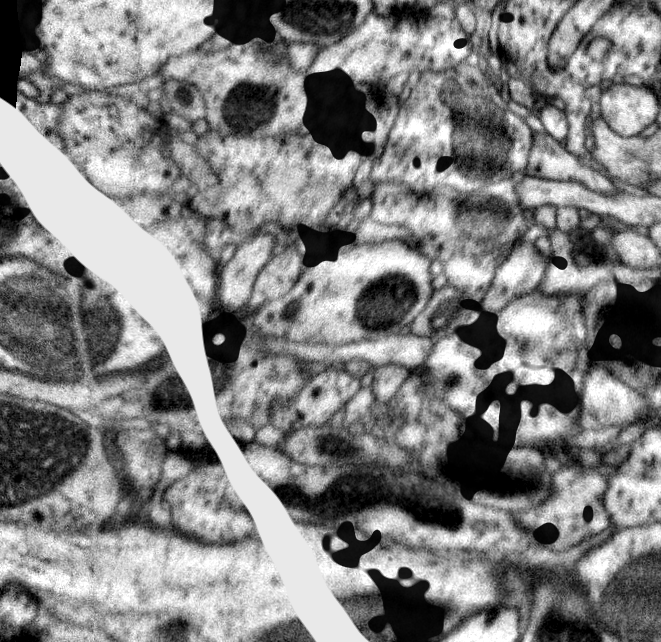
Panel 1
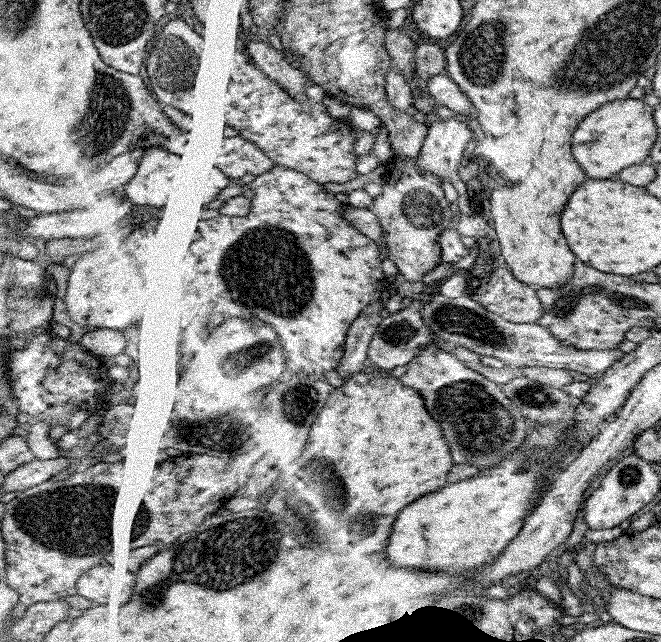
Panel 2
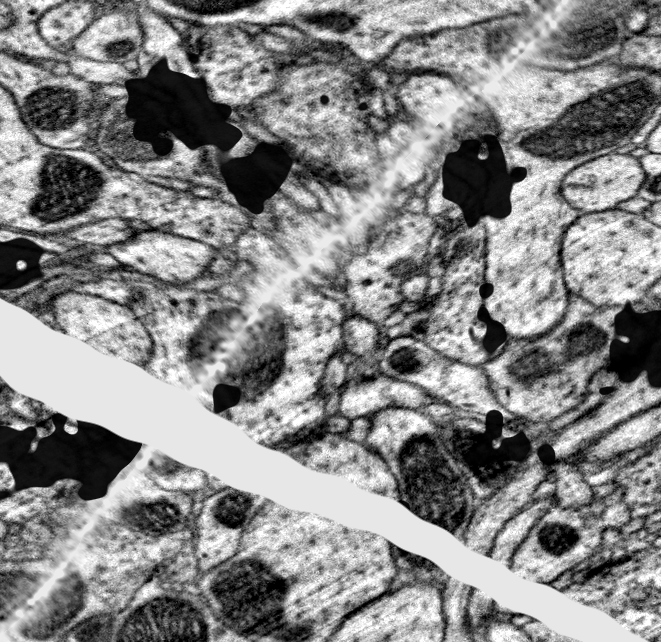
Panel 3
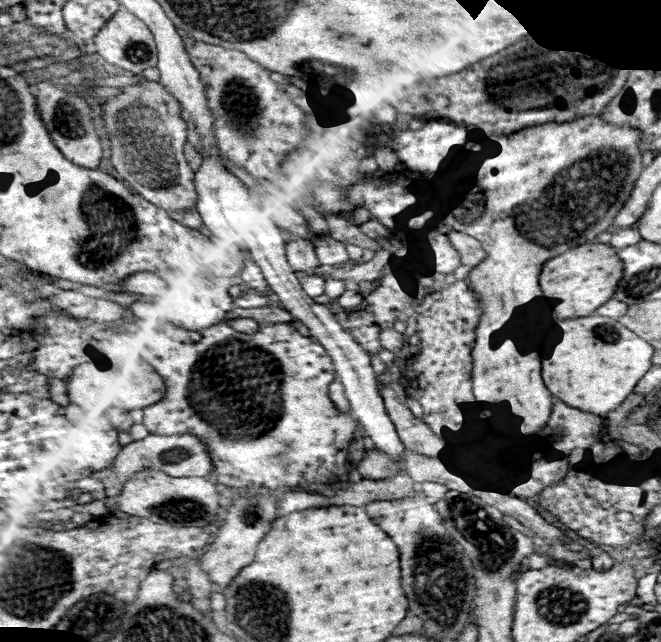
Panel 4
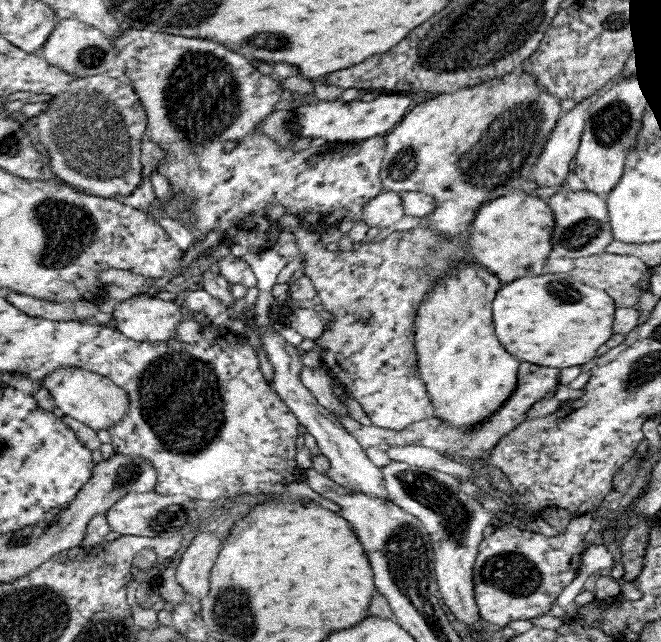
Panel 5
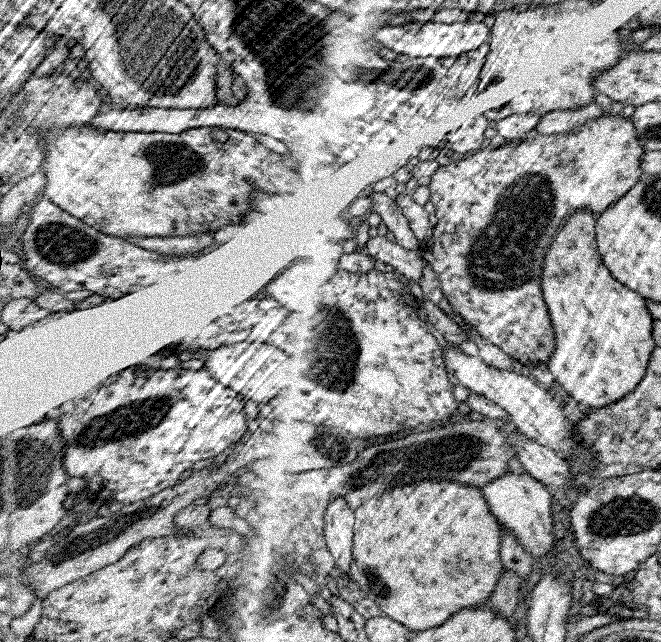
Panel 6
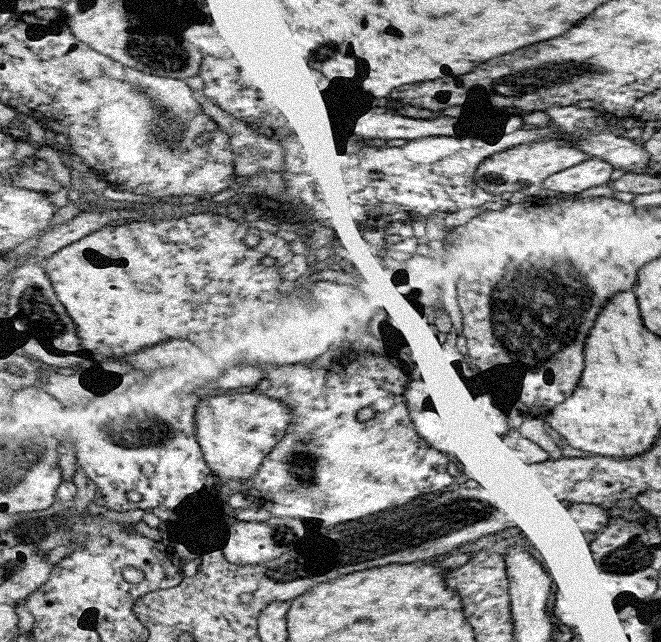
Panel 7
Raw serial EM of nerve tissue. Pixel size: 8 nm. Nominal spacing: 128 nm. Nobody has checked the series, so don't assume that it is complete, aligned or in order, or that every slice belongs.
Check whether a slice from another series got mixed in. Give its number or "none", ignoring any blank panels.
1

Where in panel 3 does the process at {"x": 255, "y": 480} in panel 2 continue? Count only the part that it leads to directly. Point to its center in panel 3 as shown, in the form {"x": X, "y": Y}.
{"x": 184, "y": 569}

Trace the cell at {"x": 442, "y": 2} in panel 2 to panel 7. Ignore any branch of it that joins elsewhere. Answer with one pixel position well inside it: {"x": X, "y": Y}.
{"x": 380, "y": 123}

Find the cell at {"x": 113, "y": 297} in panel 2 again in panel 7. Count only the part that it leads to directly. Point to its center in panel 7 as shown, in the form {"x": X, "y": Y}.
{"x": 239, "y": 432}

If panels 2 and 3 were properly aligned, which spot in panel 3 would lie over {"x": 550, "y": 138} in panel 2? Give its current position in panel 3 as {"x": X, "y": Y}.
{"x": 544, "y": 183}

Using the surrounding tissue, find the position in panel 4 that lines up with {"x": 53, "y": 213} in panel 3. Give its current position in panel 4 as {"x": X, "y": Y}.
{"x": 81, "y": 253}

